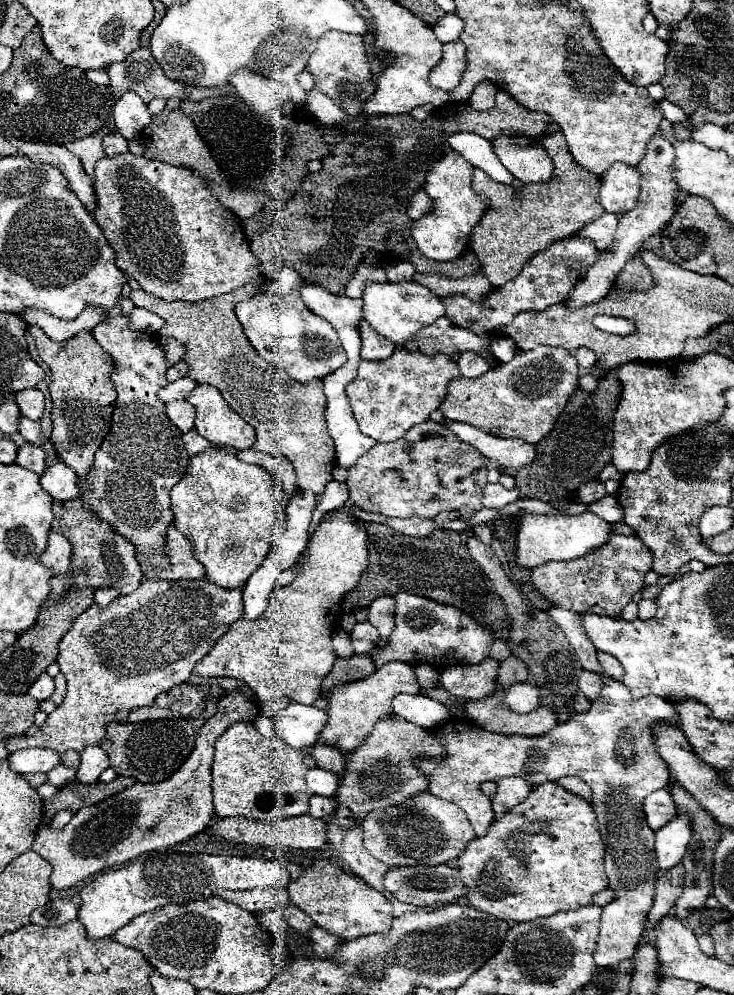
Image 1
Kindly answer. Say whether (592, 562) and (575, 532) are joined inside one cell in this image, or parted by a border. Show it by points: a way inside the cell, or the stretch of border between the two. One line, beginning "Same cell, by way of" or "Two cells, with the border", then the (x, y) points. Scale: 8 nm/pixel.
Two cells, with the border (531, 569), (551, 561), (573, 560), (574, 558), (584, 556), (590, 550), (603, 546), (613, 534)

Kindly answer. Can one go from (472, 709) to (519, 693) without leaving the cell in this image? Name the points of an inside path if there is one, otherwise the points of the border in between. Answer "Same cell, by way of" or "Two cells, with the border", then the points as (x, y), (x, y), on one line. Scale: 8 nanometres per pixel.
Two cells, with the border (501, 691), (504, 695), (505, 705), (507, 705), (507, 707), (516, 714), (527, 714), (533, 712), (534, 710), (537, 710), (541, 705)

